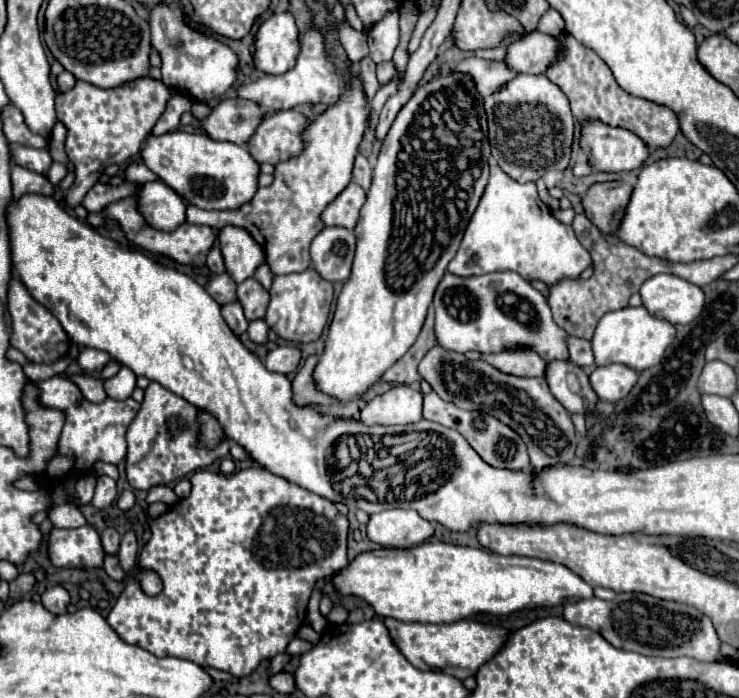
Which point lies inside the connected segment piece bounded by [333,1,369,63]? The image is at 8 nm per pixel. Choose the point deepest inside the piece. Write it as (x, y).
(355, 43)

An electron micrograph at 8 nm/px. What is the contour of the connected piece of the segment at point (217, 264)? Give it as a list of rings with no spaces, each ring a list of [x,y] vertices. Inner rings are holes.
[[[213,247],[207,255],[207,267],[213,271],[213,273],[223,273],[225,271],[225,265],[223,265],[223,257],[221,257],[221,251],[219,247]]]

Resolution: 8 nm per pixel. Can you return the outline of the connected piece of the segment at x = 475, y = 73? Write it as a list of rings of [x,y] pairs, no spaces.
[[[467,57],[455,67],[451,67],[449,71],[469,75],[481,97],[487,97],[489,93],[501,89],[505,81],[511,81],[517,75],[511,69],[505,69],[503,61],[483,61],[477,57]]]

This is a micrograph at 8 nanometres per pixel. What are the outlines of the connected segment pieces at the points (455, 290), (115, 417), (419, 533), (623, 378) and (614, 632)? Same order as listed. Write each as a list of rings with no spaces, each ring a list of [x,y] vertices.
[[[497,271],[487,275],[459,277],[445,273],[433,299],[435,333],[445,349],[459,353],[499,353],[503,349],[533,349],[547,363],[553,359],[567,359],[567,333],[559,329],[551,317],[545,297],[513,271]]]
[[[55,375],[47,381],[39,381],[37,385],[41,389],[39,401],[43,405],[55,407],[55,409],[61,409],[67,413],[67,421],[65,421],[61,441],[59,441],[59,455],[77,457],[75,459],[77,471],[87,471],[95,461],[105,461],[105,463],[117,465],[119,461],[125,459],[125,453],[127,453],[125,431],[139,411],[137,401],[133,401],[131,397],[125,401],[115,401],[115,399],[107,397],[99,405],[91,403],[81,395],[79,387],[65,375]]]
[[[389,509],[369,515],[367,537],[381,547],[409,549],[427,541],[433,525],[413,509]]]
[[[607,365],[607,367],[597,367],[589,375],[589,381],[599,401],[615,403],[623,399],[629,393],[629,389],[633,389],[637,377],[639,373],[633,373],[633,369],[625,365]]]
[[[619,593],[617,599],[611,603],[597,597],[565,603],[563,617],[571,625],[589,627],[601,633],[613,647],[625,651],[635,651],[641,655],[655,655],[655,657],[687,655],[697,661],[719,659],[721,641],[709,617],[697,613],[697,609],[689,609],[689,605],[681,605],[675,601],[663,601],[643,593]]]

